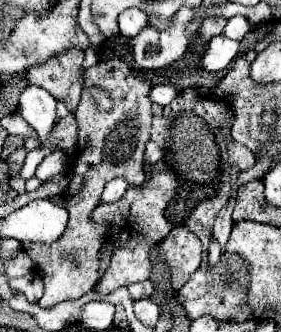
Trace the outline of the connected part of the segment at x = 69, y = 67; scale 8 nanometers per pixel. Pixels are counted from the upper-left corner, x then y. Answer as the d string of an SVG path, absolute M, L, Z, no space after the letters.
M70 48L38 66L32 66L28 70L28 84L46 88L54 98L66 100L70 110L76 110L80 100L78 68L82 66L82 60L84 60L84 50Z

